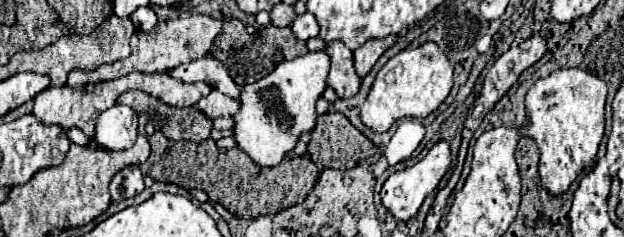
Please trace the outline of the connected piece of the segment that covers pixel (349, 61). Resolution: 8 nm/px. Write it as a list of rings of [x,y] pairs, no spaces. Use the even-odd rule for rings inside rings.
[[[319,37],[309,39],[307,49],[309,51],[317,51],[317,49],[329,51],[329,55],[331,55],[331,71],[329,71],[329,77],[327,77],[327,85],[333,87],[339,97],[353,97],[353,95],[359,93],[361,77],[355,71],[353,51],[351,49],[347,49],[339,41],[325,43]]]

